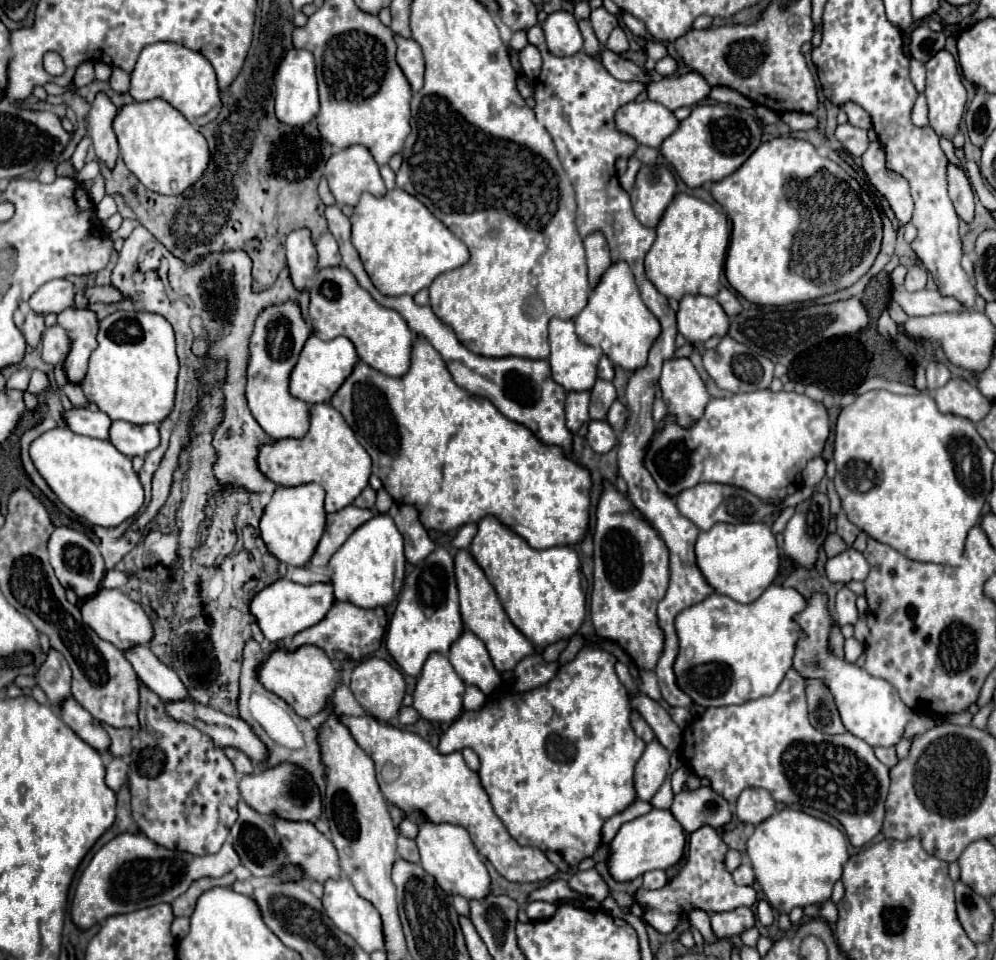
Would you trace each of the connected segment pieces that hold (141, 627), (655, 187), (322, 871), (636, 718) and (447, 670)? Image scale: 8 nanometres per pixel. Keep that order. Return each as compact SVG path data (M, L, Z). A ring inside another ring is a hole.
M101 588L97 594L93 594L81 602L81 612L85 616L83 622L89 624L101 640L111 642L113 646L117 646L121 650L127 650L133 644L147 644L153 638L153 628L151 628L147 614L141 610L141 606L137 606L137 602L133 602L121 590Z
M643 166L633 188L633 212L637 220L647 228L655 228L675 192L677 184L667 166Z
M271 818L271 822L289 862L299 864L307 880L339 878L341 868L335 846L311 822L281 822L281 818Z
M635 710L631 712L631 726L633 726L633 730L635 730L635 734L643 740L643 742L651 742L653 738L655 738L655 734L653 734L653 730L649 728L649 724L641 718L641 714L637 714Z
M431 654L417 680L413 706L425 720L453 722L463 710L463 694L465 682L457 676L447 656Z

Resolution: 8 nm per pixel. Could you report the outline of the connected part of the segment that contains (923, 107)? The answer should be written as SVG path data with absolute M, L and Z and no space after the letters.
M919 94L915 106L913 106L913 114L911 114L911 120L915 126L929 126L929 120L927 120L927 102L925 102L925 94Z

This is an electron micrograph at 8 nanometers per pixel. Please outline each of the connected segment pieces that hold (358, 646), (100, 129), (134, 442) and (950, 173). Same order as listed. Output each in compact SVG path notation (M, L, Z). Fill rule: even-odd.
M335 602L333 608L327 612L327 616L319 624L295 634L289 650L295 650L305 644L313 644L313 646L319 646L333 662L361 660L373 654L375 650L379 650L385 630L387 630L387 614L381 606L363 610L363 608L353 606L351 602Z
M97 94L97 98L93 100L93 108L89 112L89 118L87 118L95 154L97 154L99 162L105 164L109 170L115 166L117 156L119 156L117 138L111 128L115 114L117 114L117 108L111 104L111 100L105 94Z
M113 422L111 426L111 444L127 456L147 456L159 446L159 426L145 424L133 426L131 422Z
M949 162L947 166L947 182L949 182L949 198L959 214L961 220L971 222L973 220L973 188L967 180L967 174L963 168Z

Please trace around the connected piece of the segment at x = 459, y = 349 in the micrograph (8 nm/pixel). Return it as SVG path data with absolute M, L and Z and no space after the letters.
M327 206L325 208L325 216L329 222L329 232L337 238L339 242L339 250L343 256L343 266L357 278L359 286L363 286L381 306L385 308L393 308L397 310L409 324L409 328L423 336L425 340L429 340L433 344L433 348L445 358L445 364L449 368L449 372L453 374L453 380L469 390L475 396L483 396L489 398L509 420L513 422L521 422L523 426L527 426L529 430L533 430L533 434L545 442L545 444L557 444L561 448L565 448L567 452L571 452L571 432L565 426L565 388L557 386L557 382L553 382L551 378L551 370L549 370L549 362L547 360L529 360L529 358L517 358L517 356L505 356L505 358L487 358L487 356L479 356L473 354L471 350L467 350L457 336L453 334L451 326L445 326L445 322L441 322L431 306L419 306L415 304L413 296L383 296L373 282L369 280L367 272L363 270L361 258L357 254L357 250L353 248L349 236L351 236L351 224L349 218L337 208L337 206Z

